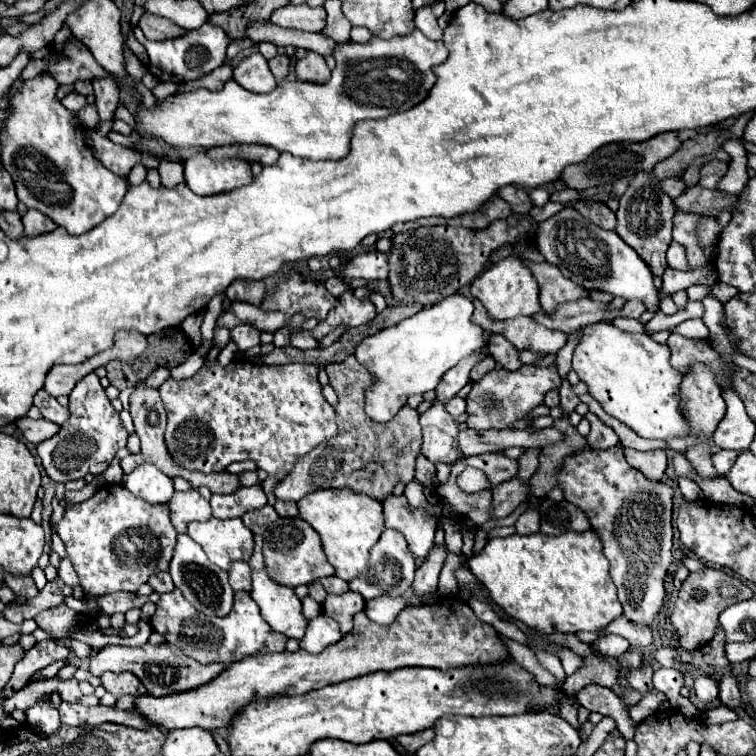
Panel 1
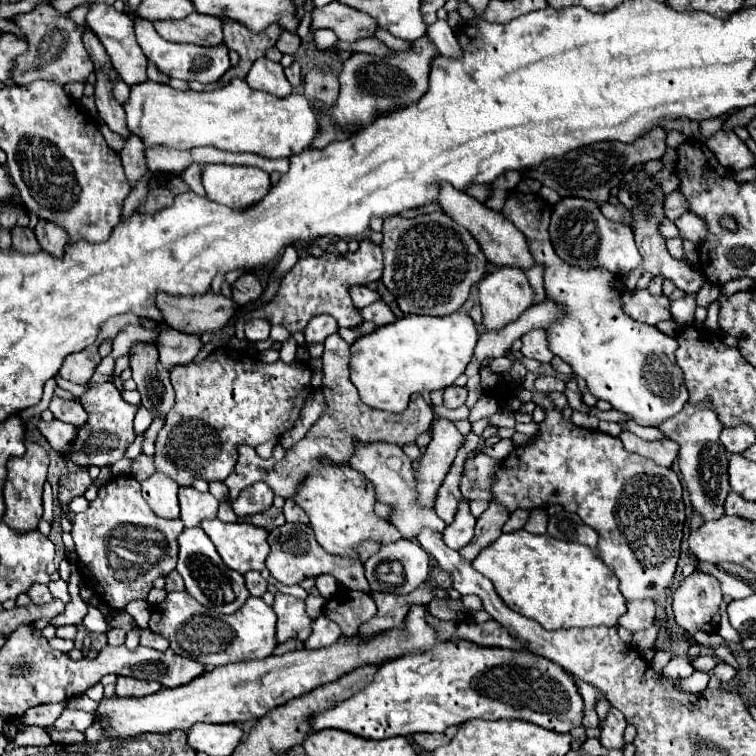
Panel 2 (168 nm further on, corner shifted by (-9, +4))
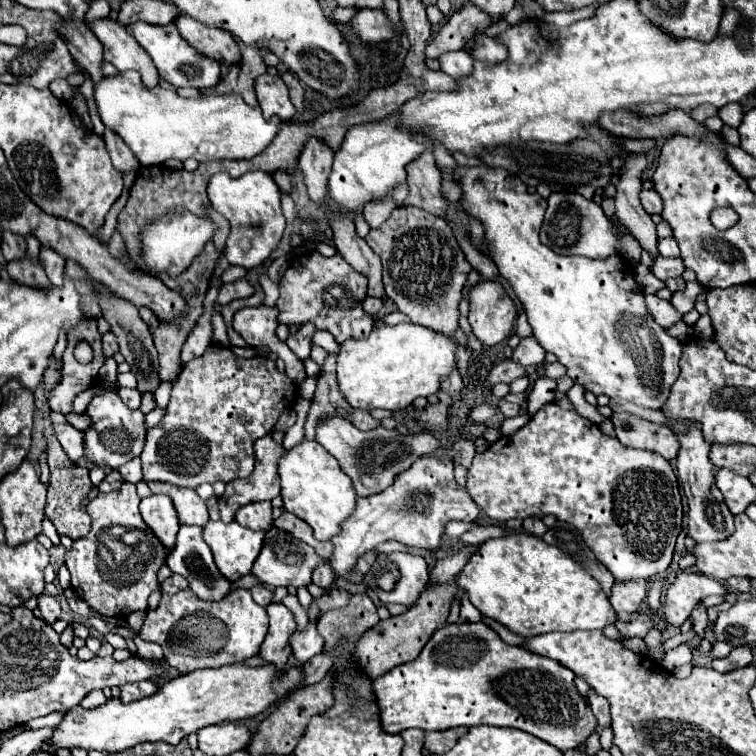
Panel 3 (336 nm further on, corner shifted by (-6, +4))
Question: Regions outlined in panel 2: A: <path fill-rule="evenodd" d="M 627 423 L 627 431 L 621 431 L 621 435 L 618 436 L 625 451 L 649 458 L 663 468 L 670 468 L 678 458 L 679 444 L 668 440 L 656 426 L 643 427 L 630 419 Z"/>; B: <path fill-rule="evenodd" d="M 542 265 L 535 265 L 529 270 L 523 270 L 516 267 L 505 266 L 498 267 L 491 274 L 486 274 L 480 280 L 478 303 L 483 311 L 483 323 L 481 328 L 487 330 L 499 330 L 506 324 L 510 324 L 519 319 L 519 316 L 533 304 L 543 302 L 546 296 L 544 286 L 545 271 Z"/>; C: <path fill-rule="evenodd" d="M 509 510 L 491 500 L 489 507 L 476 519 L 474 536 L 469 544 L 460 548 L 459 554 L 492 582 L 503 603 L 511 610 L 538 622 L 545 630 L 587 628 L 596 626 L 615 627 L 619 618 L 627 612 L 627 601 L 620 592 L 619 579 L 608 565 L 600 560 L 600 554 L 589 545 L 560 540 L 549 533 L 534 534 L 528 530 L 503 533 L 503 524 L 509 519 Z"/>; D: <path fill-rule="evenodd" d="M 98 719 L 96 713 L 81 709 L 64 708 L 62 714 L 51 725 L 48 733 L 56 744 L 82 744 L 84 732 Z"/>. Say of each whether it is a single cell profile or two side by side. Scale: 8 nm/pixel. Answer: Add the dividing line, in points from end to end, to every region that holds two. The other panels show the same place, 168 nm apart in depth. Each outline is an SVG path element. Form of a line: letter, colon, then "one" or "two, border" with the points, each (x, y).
A: two, border (627, 431), (631, 431), (648, 441), (665, 437)
B: two, border (525, 271), (526, 279), (534, 293), (533, 303)
C: two, border (502, 533), (486, 547), (472, 561)
D: two, border (51, 728), (56, 730), (71, 728), (77, 729), (82, 733)

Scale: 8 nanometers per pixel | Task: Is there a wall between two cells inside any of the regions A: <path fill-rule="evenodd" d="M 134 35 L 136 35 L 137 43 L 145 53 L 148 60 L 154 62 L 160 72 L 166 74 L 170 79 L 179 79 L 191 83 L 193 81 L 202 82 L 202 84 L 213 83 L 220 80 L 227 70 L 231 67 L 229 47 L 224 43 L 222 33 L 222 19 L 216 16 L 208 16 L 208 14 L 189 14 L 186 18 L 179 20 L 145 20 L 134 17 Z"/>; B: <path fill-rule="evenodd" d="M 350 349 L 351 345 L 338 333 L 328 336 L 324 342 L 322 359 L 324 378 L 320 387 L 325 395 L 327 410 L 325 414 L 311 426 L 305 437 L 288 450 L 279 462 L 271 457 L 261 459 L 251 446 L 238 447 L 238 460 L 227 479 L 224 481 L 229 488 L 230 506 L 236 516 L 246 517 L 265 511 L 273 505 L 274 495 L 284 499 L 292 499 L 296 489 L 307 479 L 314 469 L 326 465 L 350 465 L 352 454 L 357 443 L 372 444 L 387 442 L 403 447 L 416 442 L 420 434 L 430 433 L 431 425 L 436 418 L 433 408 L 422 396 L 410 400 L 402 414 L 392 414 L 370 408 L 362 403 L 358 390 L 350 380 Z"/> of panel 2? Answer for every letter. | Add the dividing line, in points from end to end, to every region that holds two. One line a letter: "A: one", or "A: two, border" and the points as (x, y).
A: two, border (152, 21), (154, 29), (169, 41), (191, 42), (200, 45), (210, 45), (223, 41)
B: two, border (274, 494), (265, 483), (259, 480), (245, 487), (235, 499), (229, 500)

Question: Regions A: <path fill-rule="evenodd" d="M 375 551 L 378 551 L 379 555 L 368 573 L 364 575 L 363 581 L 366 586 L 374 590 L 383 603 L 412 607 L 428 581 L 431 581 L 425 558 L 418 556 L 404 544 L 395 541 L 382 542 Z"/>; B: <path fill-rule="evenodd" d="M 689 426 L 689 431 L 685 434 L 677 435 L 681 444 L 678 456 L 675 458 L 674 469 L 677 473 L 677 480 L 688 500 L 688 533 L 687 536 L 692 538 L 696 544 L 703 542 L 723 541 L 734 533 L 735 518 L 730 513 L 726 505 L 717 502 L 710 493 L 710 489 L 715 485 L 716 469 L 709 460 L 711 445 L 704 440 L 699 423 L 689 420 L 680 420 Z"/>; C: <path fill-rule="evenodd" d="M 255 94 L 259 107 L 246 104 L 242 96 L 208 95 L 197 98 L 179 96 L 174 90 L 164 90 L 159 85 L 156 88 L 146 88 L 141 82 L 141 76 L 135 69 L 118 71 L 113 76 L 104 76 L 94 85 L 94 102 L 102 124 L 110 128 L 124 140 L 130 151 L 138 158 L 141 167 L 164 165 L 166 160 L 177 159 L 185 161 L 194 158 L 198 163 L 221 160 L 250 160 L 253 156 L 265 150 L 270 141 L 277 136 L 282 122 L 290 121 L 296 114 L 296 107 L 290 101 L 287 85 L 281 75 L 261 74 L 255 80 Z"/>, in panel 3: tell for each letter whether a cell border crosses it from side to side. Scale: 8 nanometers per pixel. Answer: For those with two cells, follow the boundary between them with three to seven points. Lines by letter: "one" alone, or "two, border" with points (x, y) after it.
A: two, border (411, 551), (395, 551), (379, 553)
B: one
C: two, border (259, 106), (261, 114), (266, 119), (268, 120), (276, 116), (282, 121)

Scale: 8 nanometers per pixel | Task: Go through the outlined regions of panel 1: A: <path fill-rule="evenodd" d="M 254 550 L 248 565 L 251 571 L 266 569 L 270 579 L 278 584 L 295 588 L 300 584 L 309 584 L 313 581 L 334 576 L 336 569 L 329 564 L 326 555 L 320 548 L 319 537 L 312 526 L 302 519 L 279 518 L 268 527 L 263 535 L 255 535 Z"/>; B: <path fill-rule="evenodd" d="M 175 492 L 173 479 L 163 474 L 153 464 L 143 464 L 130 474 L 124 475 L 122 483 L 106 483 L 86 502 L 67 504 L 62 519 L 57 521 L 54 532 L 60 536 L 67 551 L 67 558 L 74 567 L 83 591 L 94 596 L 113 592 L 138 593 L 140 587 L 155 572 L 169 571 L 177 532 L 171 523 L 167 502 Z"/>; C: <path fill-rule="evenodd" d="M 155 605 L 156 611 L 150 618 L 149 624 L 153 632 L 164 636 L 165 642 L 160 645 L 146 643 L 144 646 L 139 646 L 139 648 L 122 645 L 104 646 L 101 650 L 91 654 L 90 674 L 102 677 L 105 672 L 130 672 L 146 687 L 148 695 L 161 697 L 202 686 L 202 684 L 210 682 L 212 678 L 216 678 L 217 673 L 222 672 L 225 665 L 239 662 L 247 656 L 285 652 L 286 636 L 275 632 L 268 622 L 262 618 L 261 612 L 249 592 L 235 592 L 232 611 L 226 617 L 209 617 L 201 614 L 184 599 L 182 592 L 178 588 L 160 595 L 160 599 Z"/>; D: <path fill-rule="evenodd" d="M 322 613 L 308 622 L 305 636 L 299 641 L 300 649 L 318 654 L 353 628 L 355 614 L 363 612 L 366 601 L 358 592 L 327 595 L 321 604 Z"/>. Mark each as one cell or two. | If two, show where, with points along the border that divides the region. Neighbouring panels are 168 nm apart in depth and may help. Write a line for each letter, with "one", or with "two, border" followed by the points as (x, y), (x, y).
A: two, border (262, 536), (261, 551), (265, 568)
B: two, border (122, 482), (134, 495), (141, 499), (153, 504), (166, 504)
C: two, border (165, 642), (177, 647), (185, 655), (200, 663), (221, 662), (225, 664)
D: two, border (322, 613), (329, 615), (337, 623), (342, 634)

